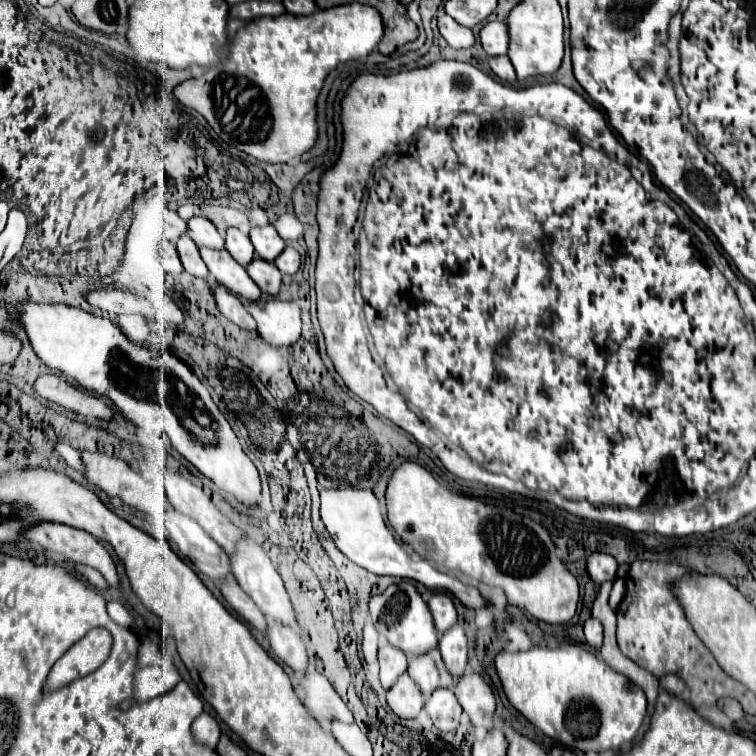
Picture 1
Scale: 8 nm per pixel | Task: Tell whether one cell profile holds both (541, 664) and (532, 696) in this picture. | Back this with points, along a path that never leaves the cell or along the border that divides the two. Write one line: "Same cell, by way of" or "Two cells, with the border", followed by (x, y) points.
Same cell, by way of (543, 682)

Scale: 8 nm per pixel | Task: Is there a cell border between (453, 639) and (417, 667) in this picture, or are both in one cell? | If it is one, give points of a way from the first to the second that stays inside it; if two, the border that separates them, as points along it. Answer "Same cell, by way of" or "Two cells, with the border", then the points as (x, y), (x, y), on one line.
Two cells, with the border (437, 649), (441, 652), (442, 660), (444, 660), (444, 664), (447, 665), (455, 681)

